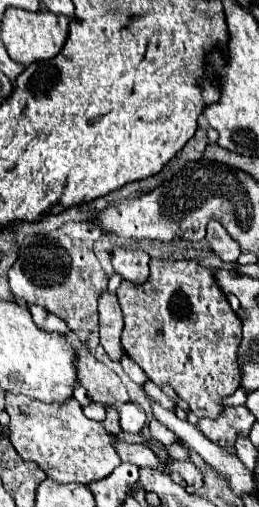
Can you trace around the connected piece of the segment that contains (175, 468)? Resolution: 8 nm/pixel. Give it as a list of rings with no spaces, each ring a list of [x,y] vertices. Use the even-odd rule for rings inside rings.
[[[172,460],[172,462],[164,462],[166,466],[166,474],[172,474],[172,472],[178,472],[190,486],[194,488],[202,488],[204,486],[204,476],[202,476],[202,470],[198,466],[194,466],[192,462],[180,462],[180,460]]]

